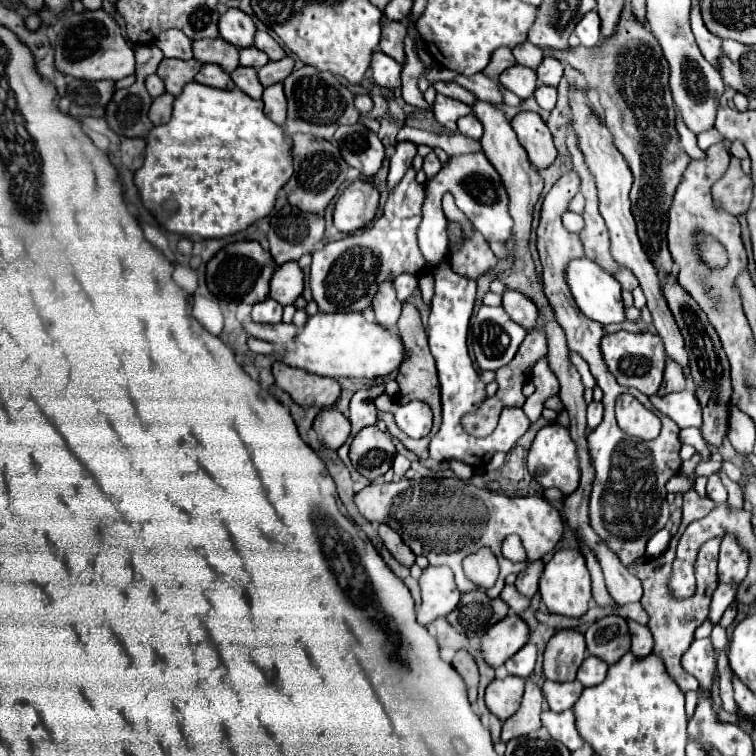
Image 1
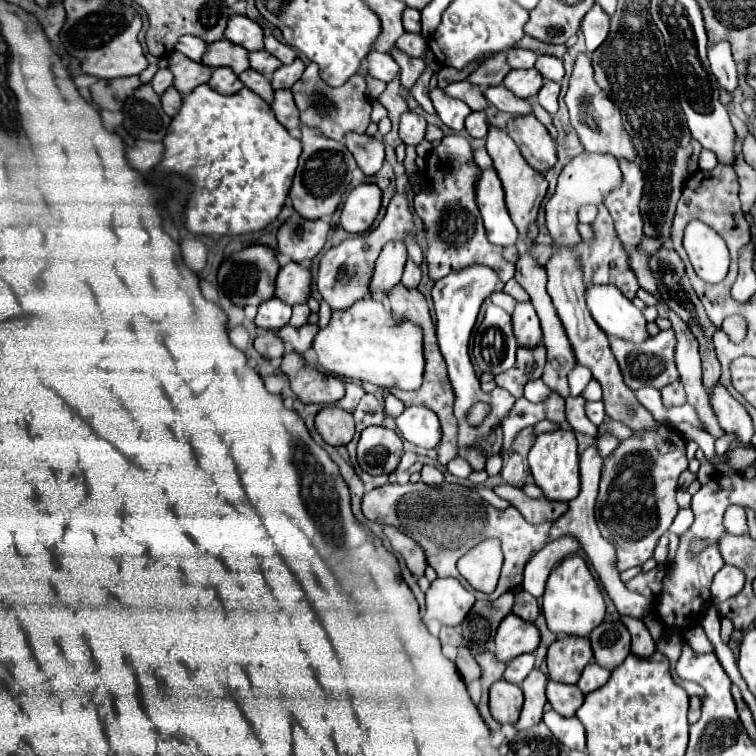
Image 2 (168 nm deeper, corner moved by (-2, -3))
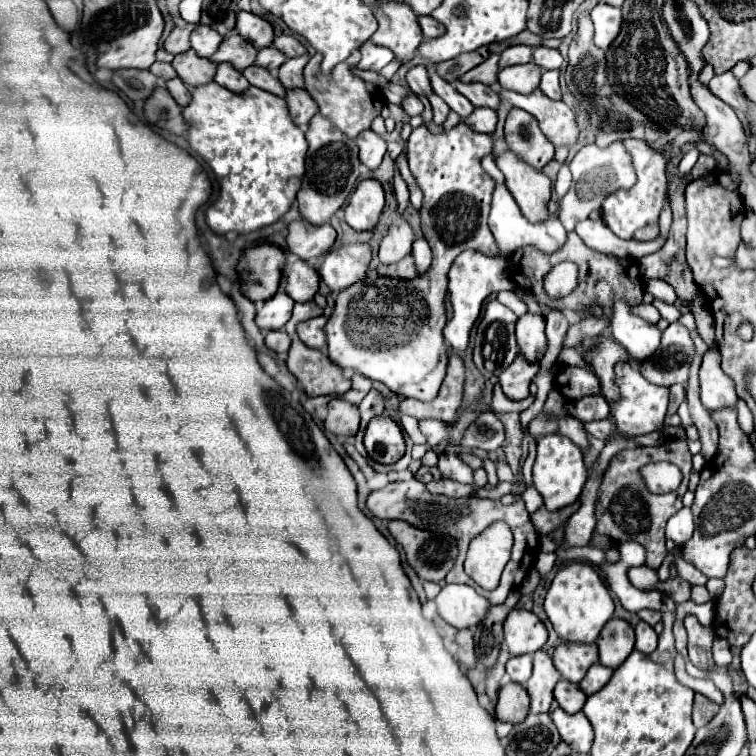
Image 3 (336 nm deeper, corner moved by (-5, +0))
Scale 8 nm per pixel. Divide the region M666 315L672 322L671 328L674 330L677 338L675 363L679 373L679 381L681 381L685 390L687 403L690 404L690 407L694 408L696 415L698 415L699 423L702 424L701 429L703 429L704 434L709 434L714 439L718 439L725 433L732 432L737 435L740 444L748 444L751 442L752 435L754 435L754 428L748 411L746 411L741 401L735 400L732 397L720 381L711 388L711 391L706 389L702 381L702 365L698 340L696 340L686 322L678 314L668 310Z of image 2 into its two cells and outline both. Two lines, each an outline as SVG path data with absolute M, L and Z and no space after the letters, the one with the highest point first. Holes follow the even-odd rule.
M668 310L666 315L671 320L671 328L677 338L675 348L675 363L679 373L679 381L685 390L686 401L693 407L702 424L704 434L709 434L714 439L721 438L724 430L720 428L718 419L709 403L709 393L702 381L702 365L699 354L698 340L688 328L686 322Z
M720 381L711 388L709 403L724 433L736 434L740 444L751 442L754 435L751 416L741 401L735 400Z

